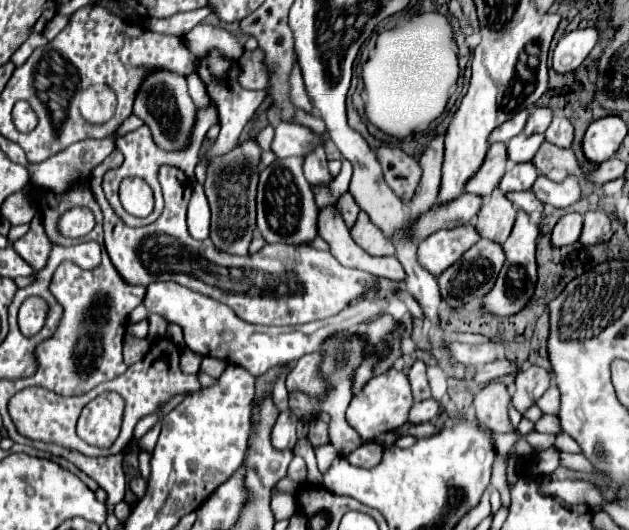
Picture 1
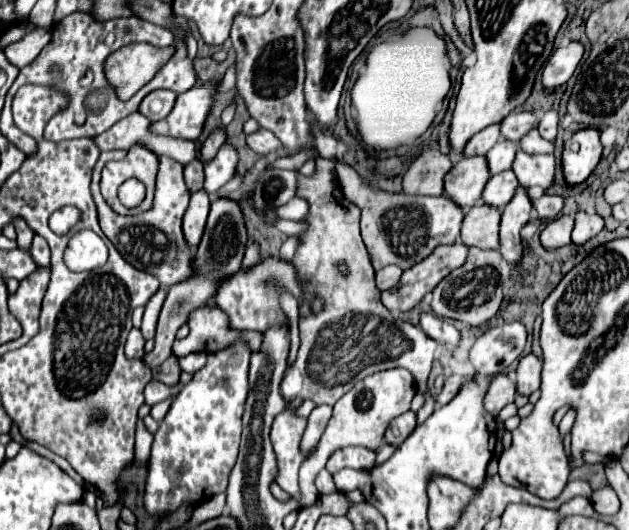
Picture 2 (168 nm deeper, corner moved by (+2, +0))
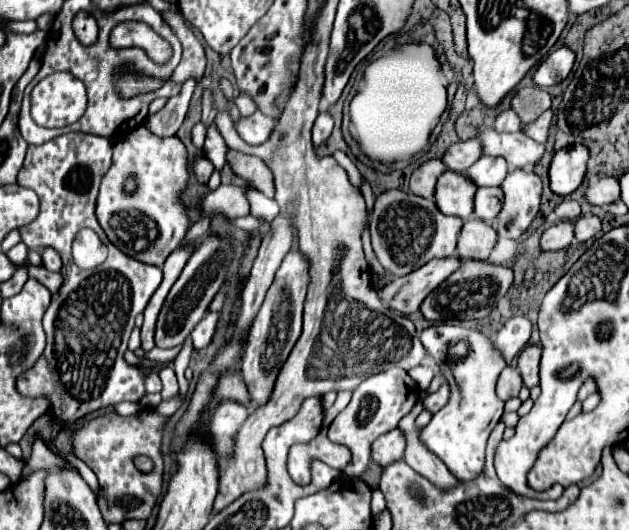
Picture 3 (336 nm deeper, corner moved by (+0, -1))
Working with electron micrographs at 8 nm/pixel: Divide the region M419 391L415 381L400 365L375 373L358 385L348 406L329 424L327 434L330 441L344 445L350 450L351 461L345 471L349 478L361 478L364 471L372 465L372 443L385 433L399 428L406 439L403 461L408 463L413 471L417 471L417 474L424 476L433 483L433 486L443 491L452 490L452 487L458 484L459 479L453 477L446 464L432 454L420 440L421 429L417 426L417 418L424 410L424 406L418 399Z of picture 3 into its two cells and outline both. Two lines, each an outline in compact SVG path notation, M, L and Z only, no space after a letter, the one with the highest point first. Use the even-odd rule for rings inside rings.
M400 365L375 373L358 385L348 406L329 424L327 434L330 441L344 445L350 450L351 461L345 471L349 478L361 478L364 471L368 470L372 465L372 443L385 433L398 428L404 415L419 401L419 391L415 381Z
M417 401L407 415L399 422L398 428L406 439L404 462L412 467L417 474L424 476L443 491L452 490L458 484L459 479L453 477L446 464L440 458L432 454L420 440L421 429L417 426L417 418L424 410L421 401Z

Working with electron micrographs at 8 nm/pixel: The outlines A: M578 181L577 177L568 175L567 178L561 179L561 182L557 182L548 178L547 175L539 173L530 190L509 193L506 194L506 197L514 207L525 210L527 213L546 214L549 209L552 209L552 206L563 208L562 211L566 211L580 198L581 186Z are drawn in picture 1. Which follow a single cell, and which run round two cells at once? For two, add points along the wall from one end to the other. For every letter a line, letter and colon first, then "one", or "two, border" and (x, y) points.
A: two, border (531, 188), (531, 191), (546, 204), (548, 209)

